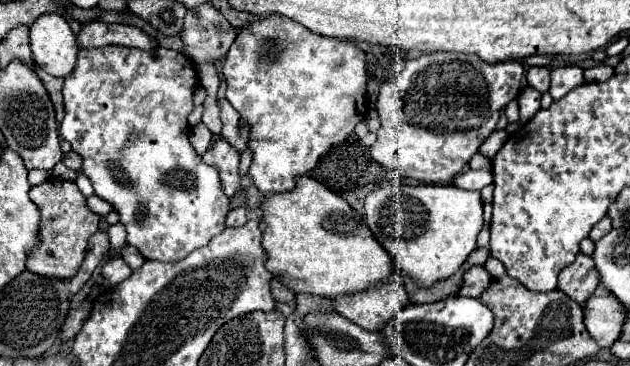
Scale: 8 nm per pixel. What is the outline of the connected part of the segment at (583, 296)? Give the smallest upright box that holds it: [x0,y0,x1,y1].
[557,253,599,305]

